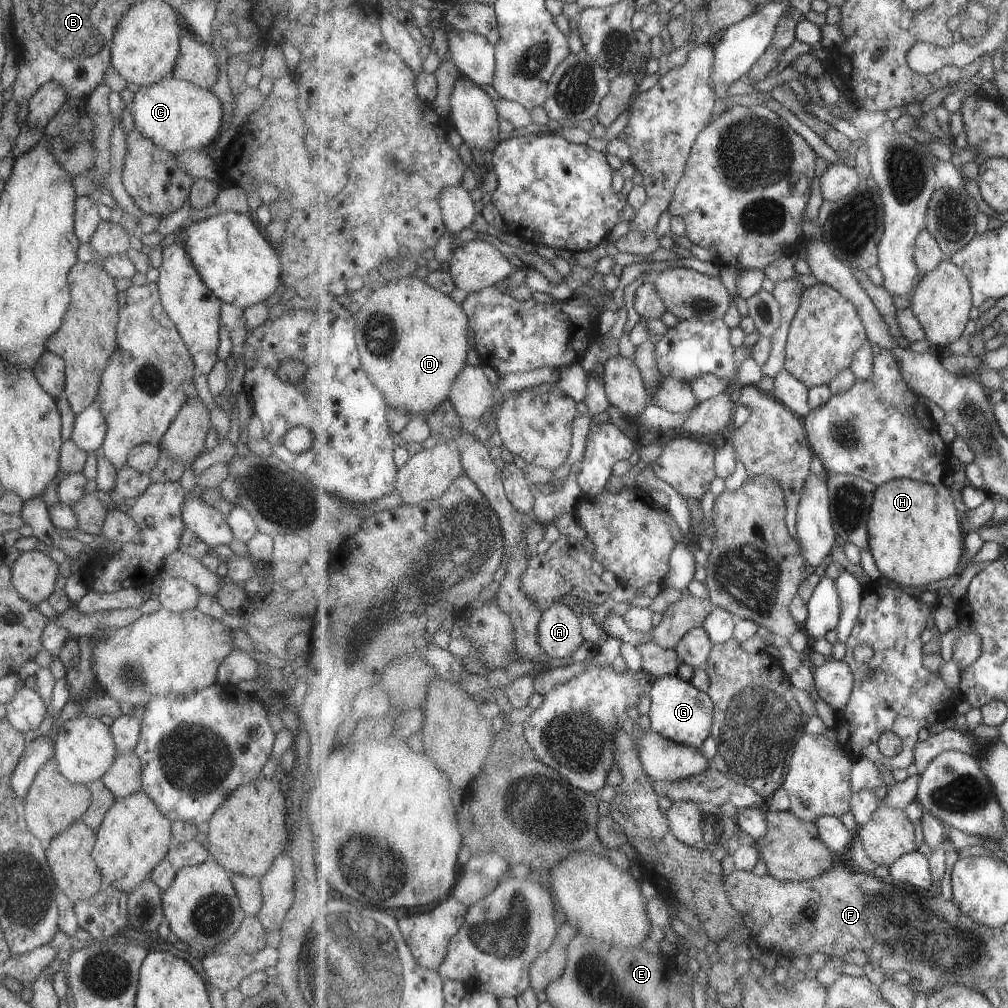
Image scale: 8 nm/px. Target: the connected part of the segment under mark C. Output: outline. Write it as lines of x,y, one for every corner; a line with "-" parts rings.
172,76
160,78
153,84
139,87
133,93
132,102
130,101
125,110
132,115
135,130
149,140
155,146
168,153
177,155
187,149
208,150
214,144
215,134
219,136
219,126
221,126
221,104
208,89
204,89
187,81
174,79

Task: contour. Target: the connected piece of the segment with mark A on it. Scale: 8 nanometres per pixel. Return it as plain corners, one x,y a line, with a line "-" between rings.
561,602
542,610
537,624
539,644
553,658
572,657
585,642
581,636
581,619
569,606

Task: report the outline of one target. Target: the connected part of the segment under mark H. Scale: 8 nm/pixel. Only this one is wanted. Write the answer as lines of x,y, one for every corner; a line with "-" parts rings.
891,479
878,487
868,522
870,552
889,581
925,588
963,568
962,520
951,487
913,479

